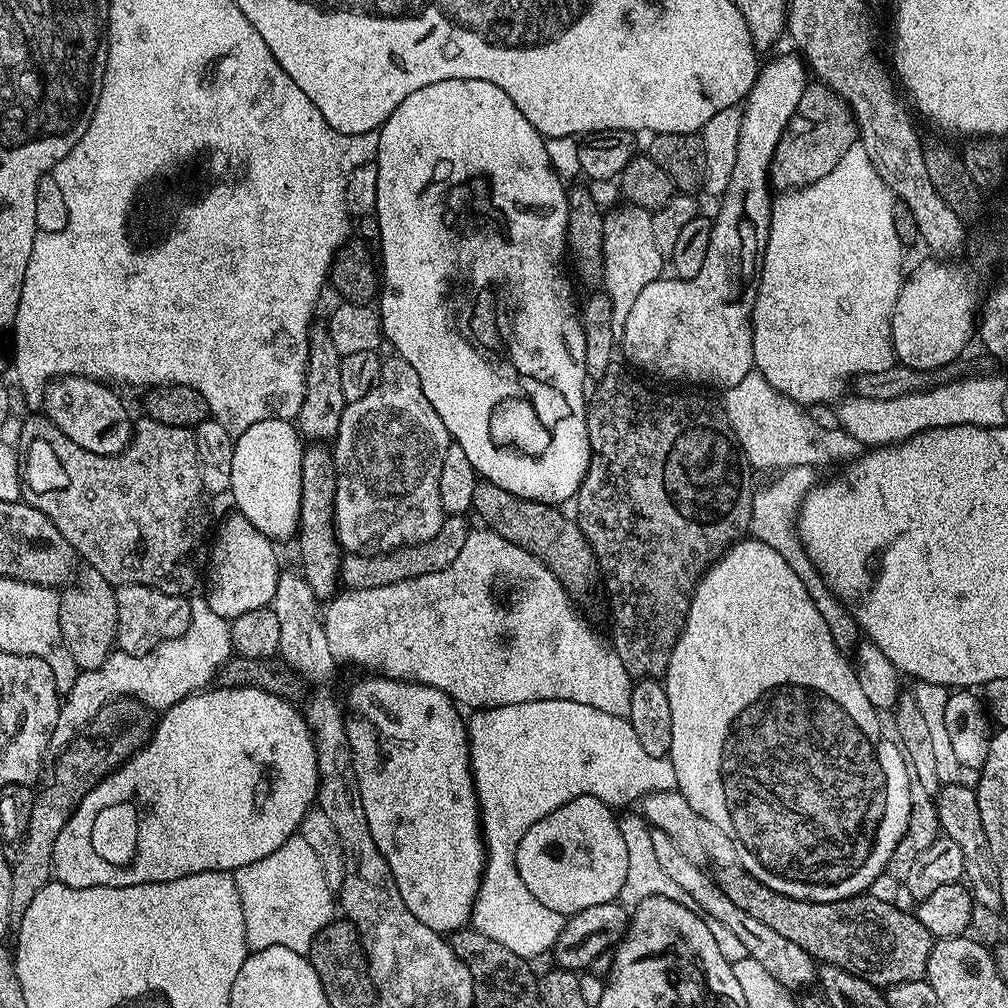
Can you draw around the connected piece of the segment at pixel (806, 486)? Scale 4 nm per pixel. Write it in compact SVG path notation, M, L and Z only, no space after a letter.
M798 466L783 469L770 484L762 490L757 489L752 496L751 522L749 531L751 537L765 542L771 549L778 551L790 565L790 570L801 579L806 592L814 599L818 614L825 619L826 626L833 635L835 645L845 653L853 651L860 642L859 624L852 612L840 601L839 598L828 587L824 576L813 566L812 559L805 554L804 544L799 538L795 521L800 511L801 502L805 500L806 494L815 487L818 482L817 471L812 467Z

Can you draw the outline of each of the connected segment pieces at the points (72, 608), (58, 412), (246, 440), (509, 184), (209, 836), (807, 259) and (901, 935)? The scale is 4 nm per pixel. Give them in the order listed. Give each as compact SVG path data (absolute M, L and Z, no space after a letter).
M85 567L75 577L71 586L59 593L60 629L66 650L74 658L77 669L89 669L102 666L106 658L114 651L116 631L118 630L118 602L116 588L98 574L98 570Z
M61 376L44 390L43 415L51 424L58 426L70 442L78 442L82 450L90 450L90 454L117 456L128 449L134 420L128 417L127 406L112 388L116 389L89 376Z
M254 422L234 440L234 470L232 471L232 487L230 497L236 503L235 511L245 516L253 526L262 530L273 542L291 541L300 526L300 498L302 494L302 454L305 445L293 422L265 423Z
M443 80L434 82L434 86L422 86L422 90L414 90L414 94L406 94L402 98L402 106L386 118L386 122L381 124L379 129L378 150L374 161L378 172L378 202L374 213L374 221L380 227L380 252L378 248L378 260L382 265L382 287L378 293L378 315L380 318L380 330L385 341L388 340L396 347L395 355L401 360L410 362L414 366L414 374L418 374L418 382L422 382L422 394L430 401L430 406L434 406L434 411L438 413L438 418L442 418L442 426L448 428L448 435L458 446L462 446L466 456L470 460L477 477L485 478L494 482L494 486L502 486L502 490L510 490L510 494L521 496L527 500L537 500L543 504L553 506L563 505L563 500L571 501L580 483L584 480L584 474L588 472L590 462L590 442L588 441L588 405L589 401L584 400L584 384L588 380L586 374L586 334L584 333L584 323L578 315L578 304L572 301L572 284L564 277L564 268L560 263L566 260L566 249L568 247L568 194L566 184L560 181L560 176L556 173L556 168L552 165L552 160L547 156L548 148L545 137L540 135L526 118L520 115L518 106L510 102L510 94L494 82L482 82L481 80Z
M216 686L211 690L201 690L185 701L179 700L174 706L163 709L164 728L158 729L156 744L135 752L121 768L117 768L105 780L99 780L82 798L66 826L62 826L62 834L58 834L58 842L54 842L52 855L55 879L75 888L157 884L174 882L174 878L186 878L190 874L203 872L235 873L237 868L250 866L250 862L258 862L258 858L266 858L266 854L274 854L282 842L299 833L304 815L317 803L316 792L320 788L320 771L316 765L316 744L312 740L312 731L304 721L303 711L297 705L295 708L292 702L291 699L266 694L266 690L257 688Z
M859 142L852 144L850 150L842 154L838 166L834 166L834 170L826 174L826 178L818 178L818 182L805 188L781 191L773 199L768 241L764 251L764 267L760 269L760 285L756 291L756 301L752 311L753 325L758 326L758 334L752 337L754 368L764 375L766 382L770 382L774 390L790 397L798 405L813 406L812 404L824 404L827 400L839 401L845 395L844 383L848 379L849 383L857 376L873 376L890 370L897 363L896 351L892 345L892 315L894 306L898 302L898 294L904 285L906 250L900 245L898 234L894 231L893 203L892 191L886 186L878 170L874 170L874 162L870 162L870 154L866 154L866 150Z
M720 866L714 879L723 894L745 914L770 926L776 934L800 946L820 964L841 967L866 982L887 990L894 984L923 980L934 938L911 911L903 912L893 902L882 902L867 894L834 902L810 902L770 890L745 868Z

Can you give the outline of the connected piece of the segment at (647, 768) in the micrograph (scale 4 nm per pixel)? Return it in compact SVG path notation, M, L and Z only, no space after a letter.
M518 702L514 706L476 710L471 716L467 721L468 743L472 749L472 777L480 803L480 826L484 846L492 844L492 868L484 868L484 872L504 872L504 868L508 868L504 876L483 876L480 879L480 889L472 907L471 927L525 958L551 953L562 934L566 918L558 914L558 910L542 906L542 902L526 890L526 882L522 882L518 872L512 872L512 852L518 854L518 842L522 842L526 830L530 830L534 822L542 822L546 814L554 814L554 810L579 796L597 796L609 808L621 810L635 800L636 803L643 801L651 792L671 792L676 788L674 766L668 756L646 754L628 717L606 714L594 706L582 706L582 702Z

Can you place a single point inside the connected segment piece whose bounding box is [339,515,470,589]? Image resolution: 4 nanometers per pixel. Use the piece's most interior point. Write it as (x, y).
(396, 565)

